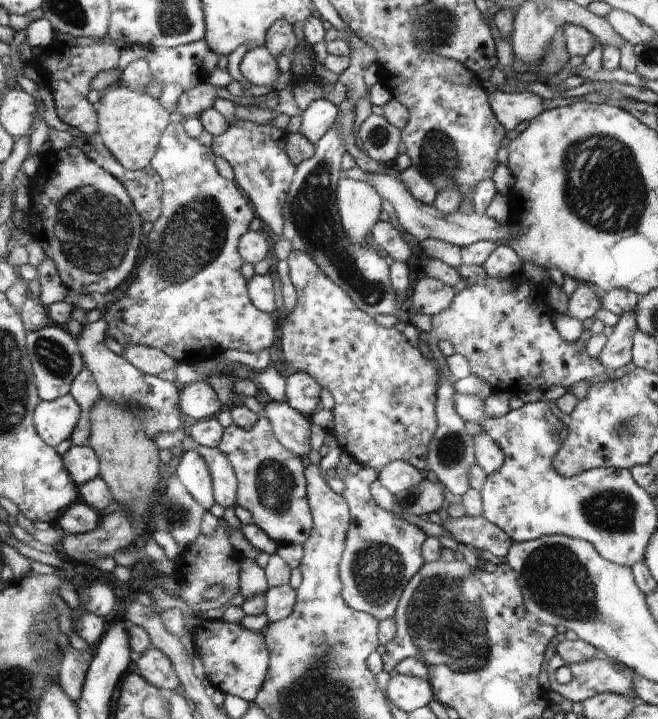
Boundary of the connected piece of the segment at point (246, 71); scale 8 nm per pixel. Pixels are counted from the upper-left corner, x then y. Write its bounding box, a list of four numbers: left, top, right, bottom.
[240,46,280,89]

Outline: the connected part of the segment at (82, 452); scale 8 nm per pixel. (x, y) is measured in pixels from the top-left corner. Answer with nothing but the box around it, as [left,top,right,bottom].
[64,445,101,486]

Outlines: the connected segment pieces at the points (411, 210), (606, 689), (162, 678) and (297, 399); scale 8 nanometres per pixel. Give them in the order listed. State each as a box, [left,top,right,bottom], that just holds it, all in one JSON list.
[[368,173,511,247],[546,654,636,703],[135,646,178,691],[286,371,322,416]]

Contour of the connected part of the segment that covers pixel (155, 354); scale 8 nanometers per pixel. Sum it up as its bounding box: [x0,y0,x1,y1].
[123,345,176,375]

